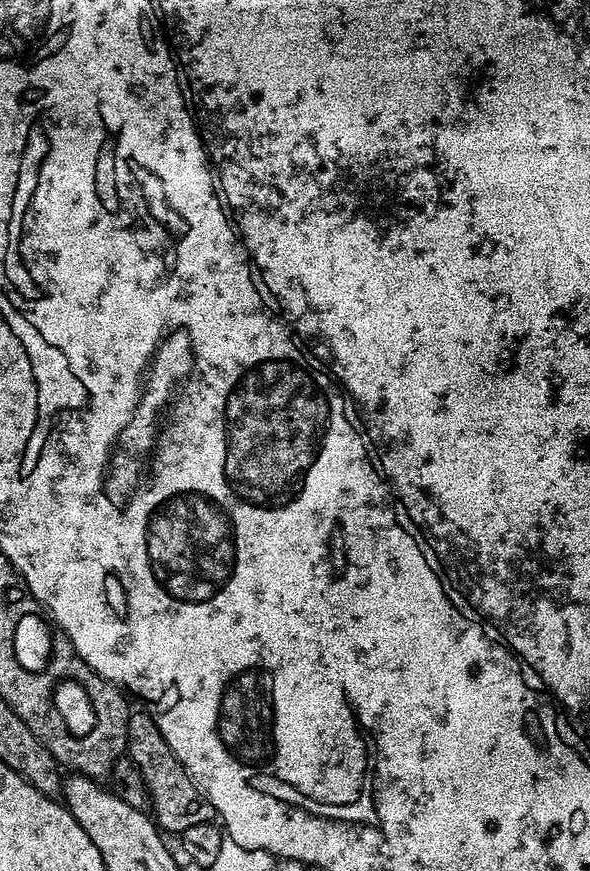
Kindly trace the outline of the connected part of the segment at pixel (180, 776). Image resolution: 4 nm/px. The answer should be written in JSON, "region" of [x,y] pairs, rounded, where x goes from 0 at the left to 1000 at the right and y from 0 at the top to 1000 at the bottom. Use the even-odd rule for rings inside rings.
{"region":[[[225,816],[219,821],[214,868],[232,877],[251,907],[256,936],[280,956],[310,958],[315,953],[322,953],[322,948],[361,945],[363,933],[356,921],[339,910],[339,905],[302,875],[288,856],[281,856],[281,847],[275,847],[275,838],[268,838],[264,825],[249,816]]]}

